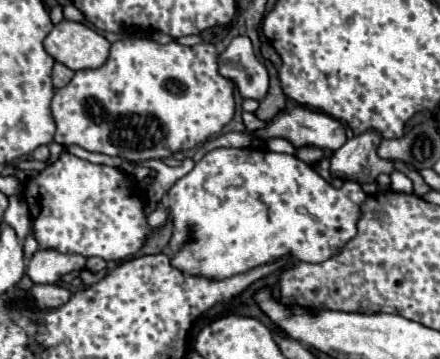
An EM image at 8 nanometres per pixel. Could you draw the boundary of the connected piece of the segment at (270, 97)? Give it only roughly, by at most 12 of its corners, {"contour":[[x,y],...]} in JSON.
{"contour":[[273,65],[269,93],[261,99],[255,115],[271,121],[275,113],[287,107],[287,97],[281,91],[281,83]]}

